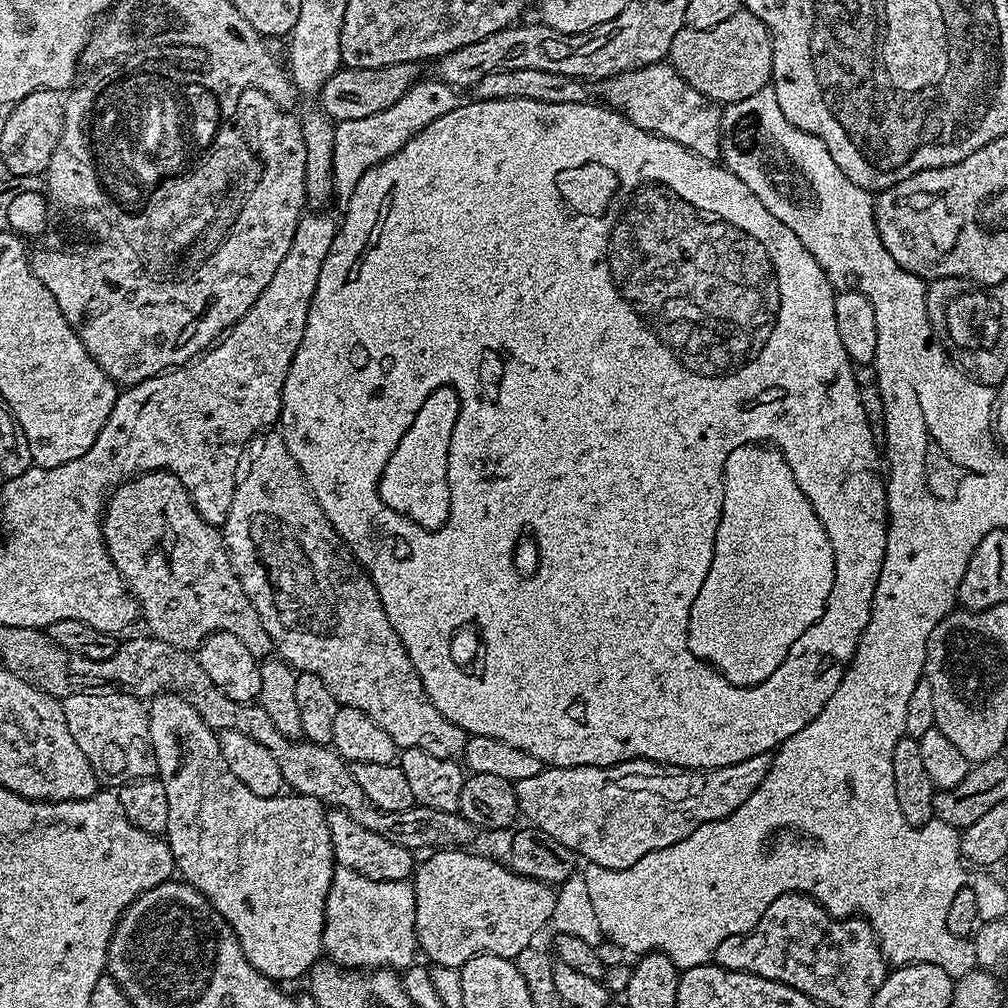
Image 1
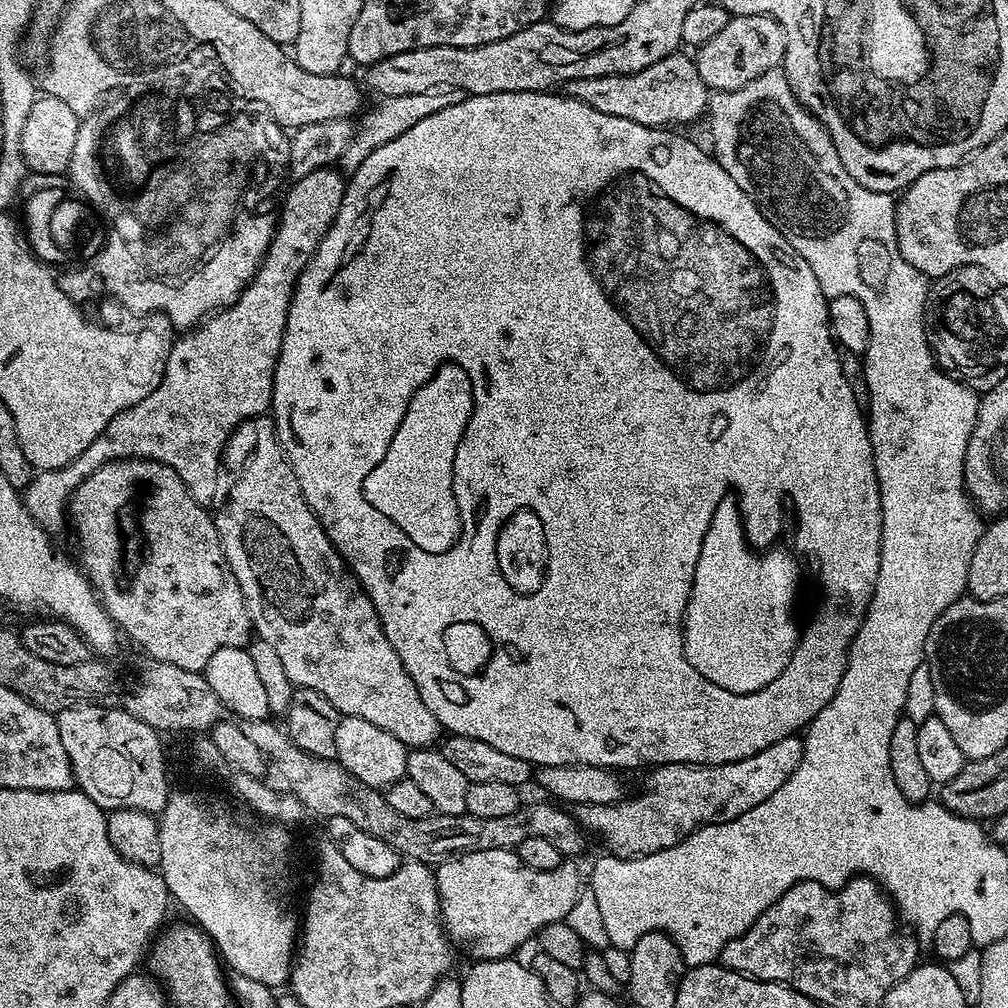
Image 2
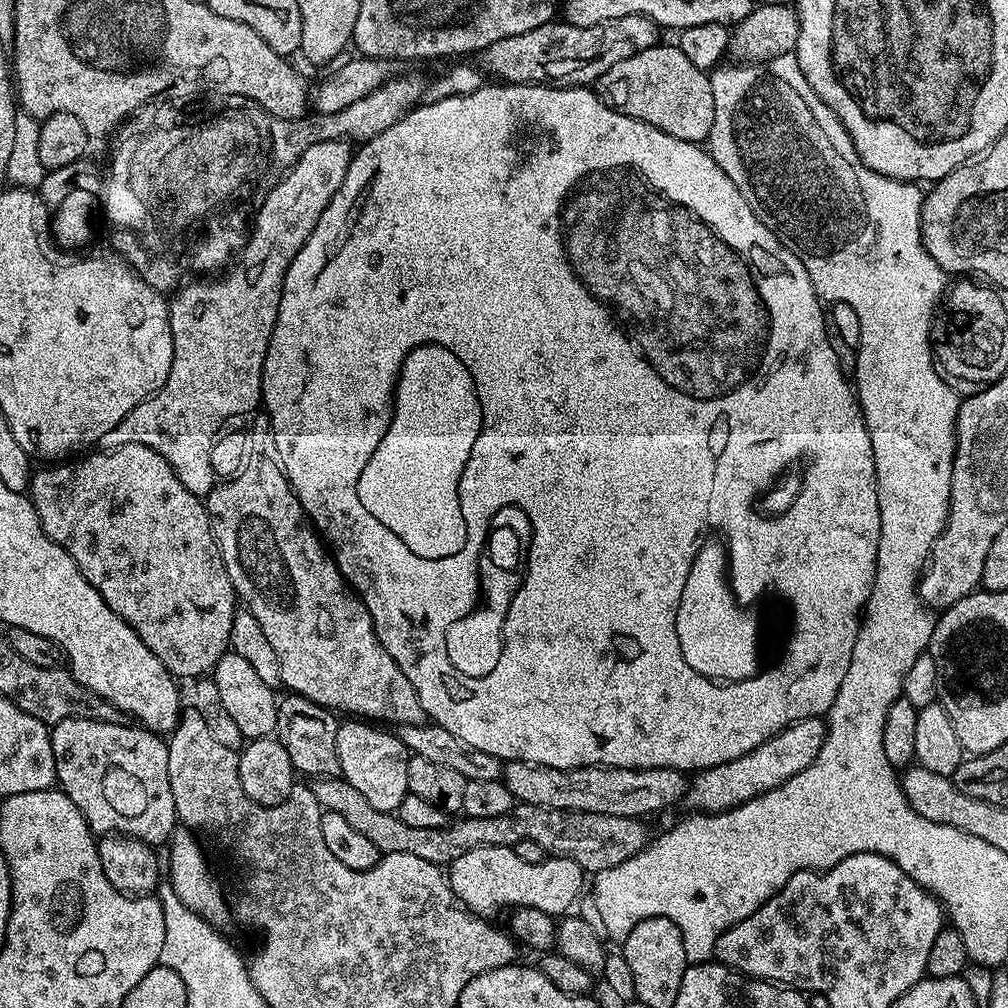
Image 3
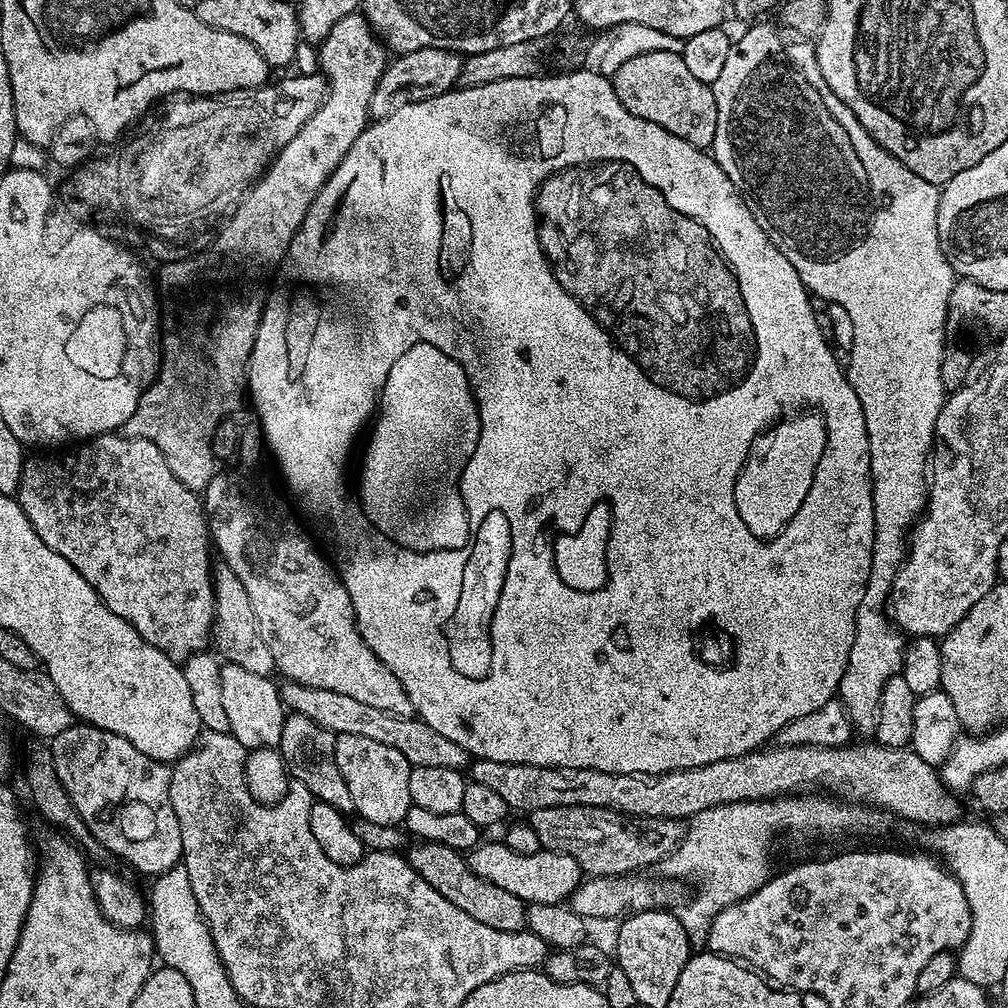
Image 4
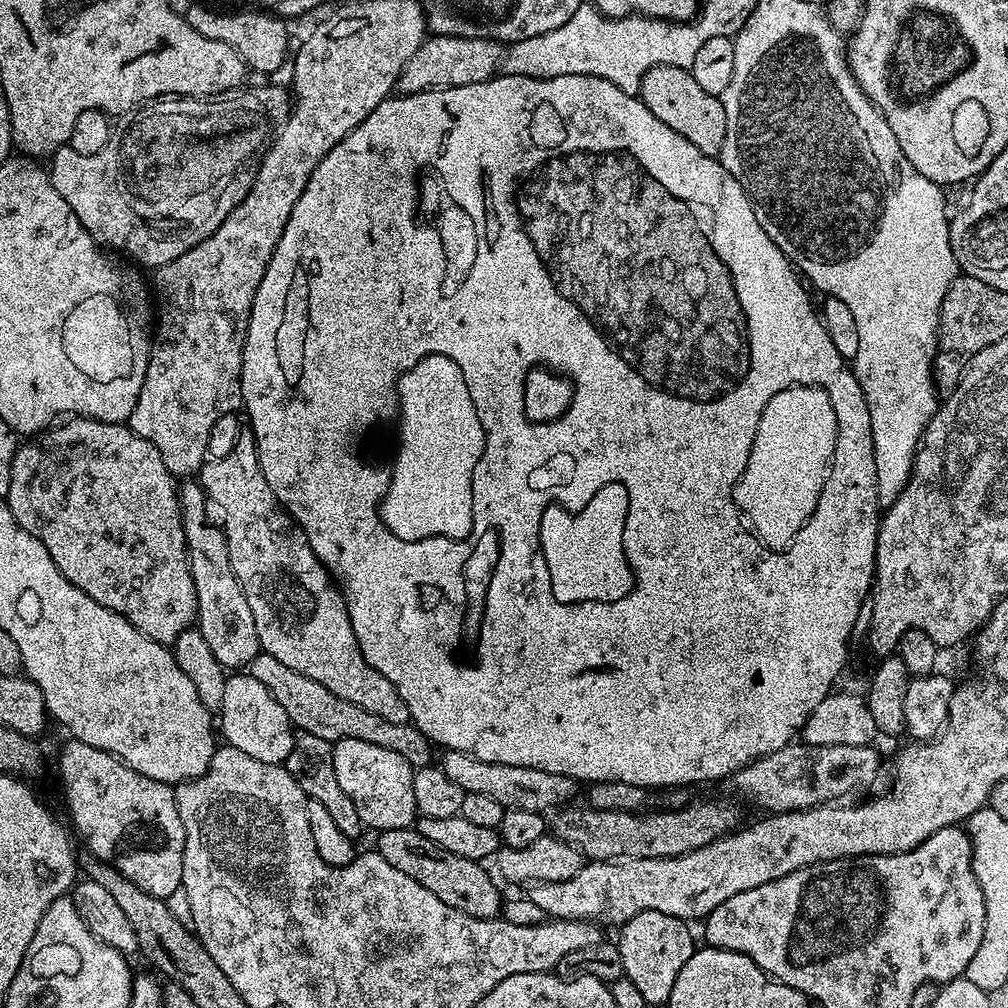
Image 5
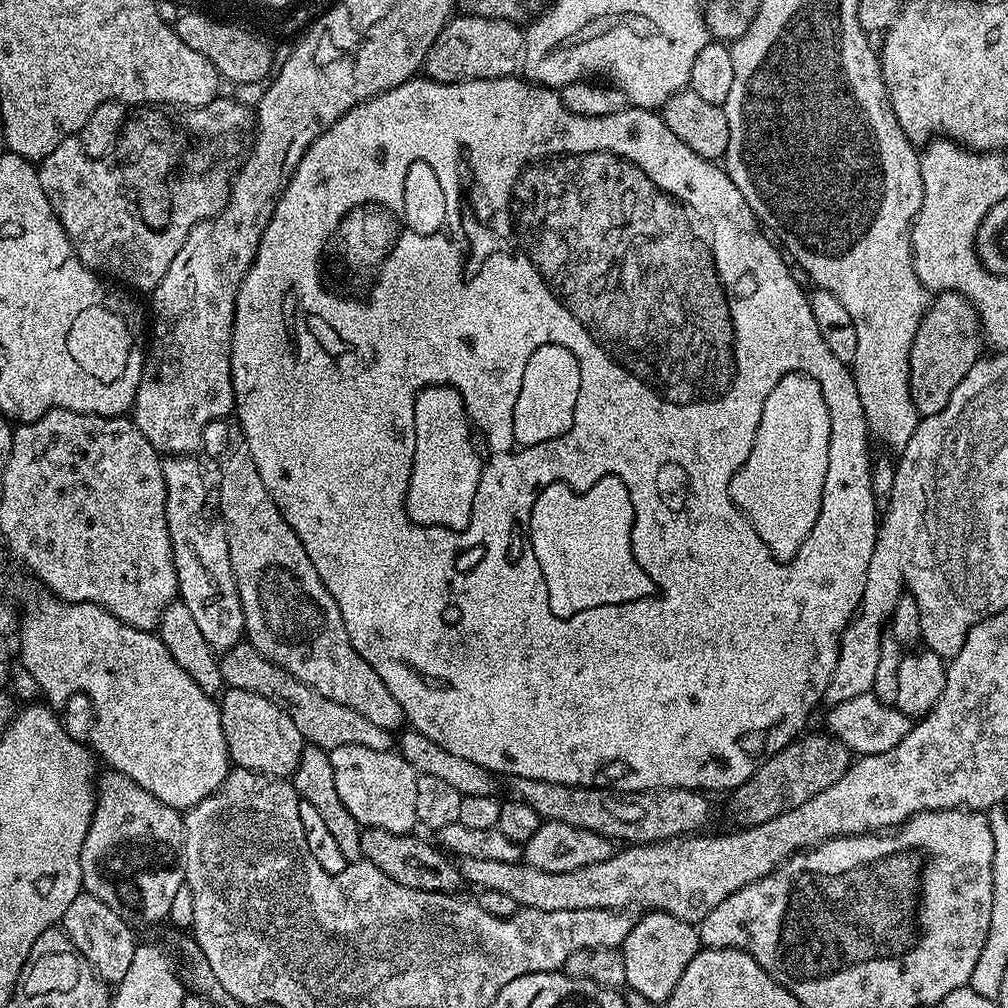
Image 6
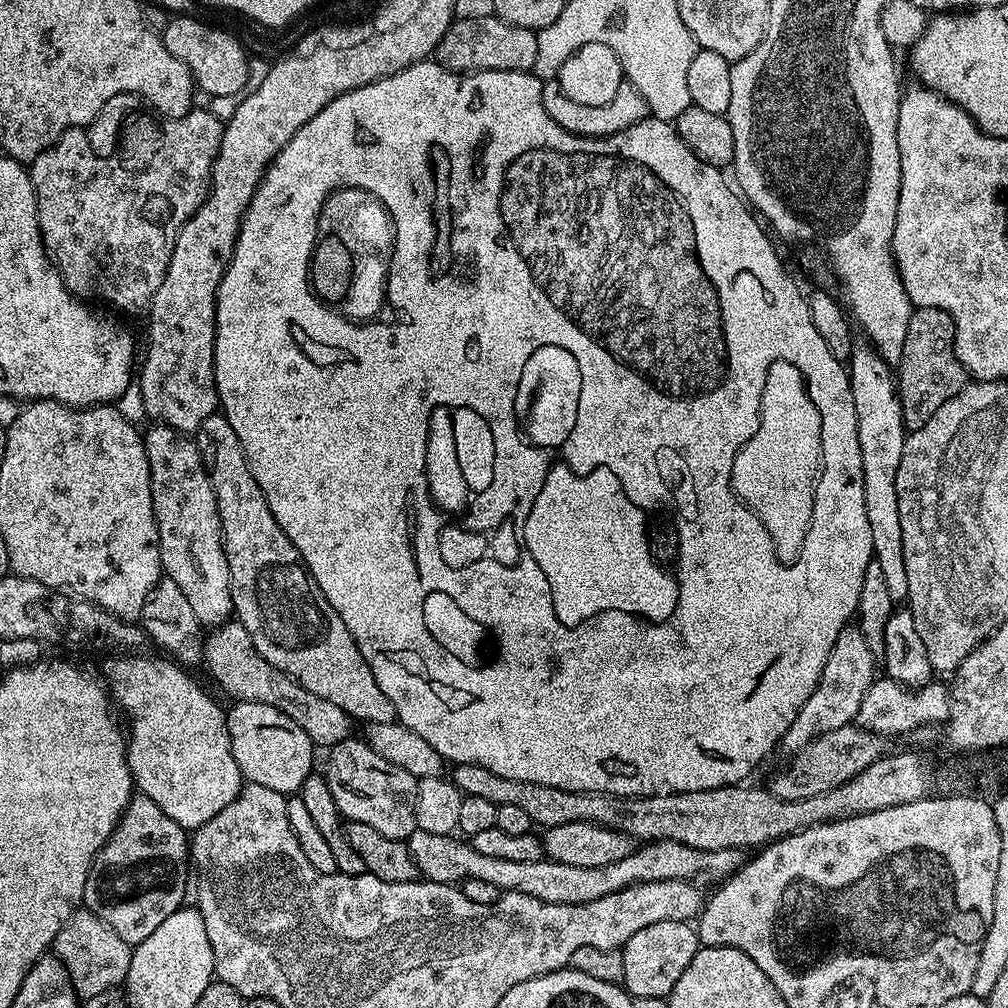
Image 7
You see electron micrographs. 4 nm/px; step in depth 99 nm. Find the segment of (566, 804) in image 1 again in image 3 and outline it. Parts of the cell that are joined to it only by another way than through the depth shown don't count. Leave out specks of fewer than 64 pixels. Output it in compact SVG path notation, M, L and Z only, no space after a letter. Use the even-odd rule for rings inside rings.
M821 717L806 718L762 742L762 746L750 750L750 754L742 754L742 758L734 758L713 768L699 769L691 777L686 804L692 807L689 809L704 814L729 812L754 798L765 796L770 790L782 786L782 782L794 778L794 774L802 774L802 770L818 758L818 750L822 750L827 733L828 725Z

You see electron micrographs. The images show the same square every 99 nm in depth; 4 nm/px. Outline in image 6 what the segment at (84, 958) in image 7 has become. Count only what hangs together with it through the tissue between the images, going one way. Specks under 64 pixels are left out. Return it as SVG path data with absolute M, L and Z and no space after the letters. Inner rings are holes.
M81 894L66 906L66 914L62 921L62 930L70 938L76 951L90 962L97 976L109 986L119 984L134 959L134 950L138 943L137 937L132 937L133 925L116 913L115 908L106 906L106 902L100 902L98 898L87 894Z

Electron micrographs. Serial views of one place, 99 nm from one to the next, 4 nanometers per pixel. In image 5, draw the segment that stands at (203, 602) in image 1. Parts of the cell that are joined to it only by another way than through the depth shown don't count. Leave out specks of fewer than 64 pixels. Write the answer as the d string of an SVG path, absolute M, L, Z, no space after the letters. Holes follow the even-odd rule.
M77 416L49 427L35 438L25 439L14 454L14 462L10 470L10 490L6 499L8 509L14 514L18 526L22 526L22 530L34 534L34 538L38 538L38 542L42 542L42 546L46 546L46 554L50 554L50 558L54 558L54 566L58 566L58 570L62 570L65 578L74 586L78 586L78 590L82 590L90 598L94 598L94 602L98 602L98 606L122 614L122 618L126 618L126 622L130 622L130 626L134 626L146 638L165 646L172 645L178 638L178 634L182 634L195 625L198 598L194 590L194 578L190 574L188 565L188 543L186 534L182 530L180 493L177 481L172 472L166 470L166 462L162 462L162 454L158 454L155 446L146 442L146 438L138 435L133 428L128 427L127 423L111 424Z

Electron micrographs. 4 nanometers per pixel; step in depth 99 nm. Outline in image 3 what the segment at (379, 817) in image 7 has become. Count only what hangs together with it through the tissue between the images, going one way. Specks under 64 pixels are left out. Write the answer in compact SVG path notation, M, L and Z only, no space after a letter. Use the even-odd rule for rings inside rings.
M360 718L345 719L338 730L336 749L343 780L350 782L350 786L354 786L354 790L358 790L358 794L362 794L362 798L366 798L366 802L374 806L374 810L395 813L410 794L406 778L410 753L399 735L387 730L392 731Z

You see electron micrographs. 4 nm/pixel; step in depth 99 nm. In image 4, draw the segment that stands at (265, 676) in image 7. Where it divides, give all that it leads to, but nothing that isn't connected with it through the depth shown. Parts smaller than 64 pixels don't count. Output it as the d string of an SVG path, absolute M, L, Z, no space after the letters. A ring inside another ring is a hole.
M284 682L279 685L280 700L289 713L297 712L302 718L310 718L310 722L318 722L326 730L342 734L362 734L362 738L370 738L374 742L382 742L386 746L394 746L412 763L418 766L446 766L447 768L467 769L470 757L458 742L450 742L438 730L426 726L426 722L412 716L394 716L390 712L378 710L378 706L366 706L350 698L347 694L338 694L335 690L318 690L314 686L302 686Z

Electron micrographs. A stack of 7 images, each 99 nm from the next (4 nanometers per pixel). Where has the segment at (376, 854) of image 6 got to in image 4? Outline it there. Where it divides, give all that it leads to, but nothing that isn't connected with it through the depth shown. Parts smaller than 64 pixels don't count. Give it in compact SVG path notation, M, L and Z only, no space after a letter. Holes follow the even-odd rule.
M416 842L413 845L413 848L410 849L411 847L409 847L406 852L408 865L419 876L426 878L426 882L430 882L430 886L434 886L434 890L438 890L438 894L442 894L442 898L446 898L446 902L454 902L454 906L458 906L458 910L466 910L466 914L470 914L470 918L474 918L474 922L482 922L482 926L491 926L494 930L506 930L507 932L525 931L525 905L517 896L510 894L510 890L502 890L502 886L494 886L494 882L474 874L474 870L468 865L467 859L461 853L455 852L450 846L427 842Z

